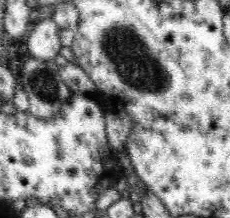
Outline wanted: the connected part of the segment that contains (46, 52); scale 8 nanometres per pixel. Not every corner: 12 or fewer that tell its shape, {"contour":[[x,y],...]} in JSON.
{"contour":[[54,19],[32,22],[29,57],[54,61],[62,49]]}

